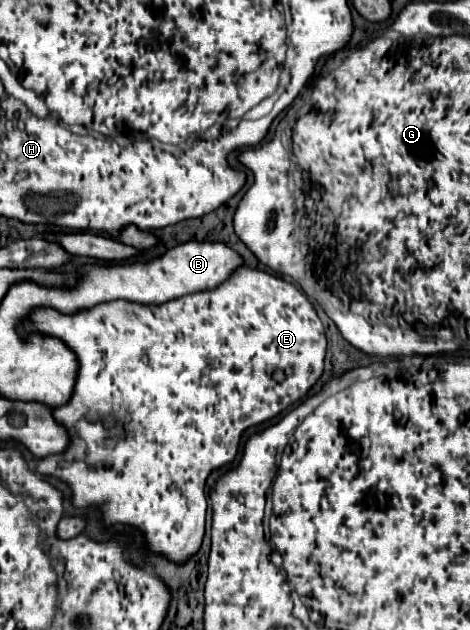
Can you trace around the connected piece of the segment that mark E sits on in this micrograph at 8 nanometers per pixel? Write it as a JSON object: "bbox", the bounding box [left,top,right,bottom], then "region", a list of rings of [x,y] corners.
{"bbox":[19,266,327,562],"region":[[[247,266],[239,268],[229,280],[225,280],[215,290],[181,296],[177,300],[161,305],[141,306],[141,304],[129,304],[129,302],[109,302],[109,304],[93,306],[89,310],[81,310],[79,314],[73,314],[73,316],[59,314],[51,308],[39,308],[33,312],[31,324],[23,326],[19,332],[25,334],[29,330],[39,330],[43,334],[61,338],[77,354],[79,374],[77,374],[75,394],[65,406],[69,414],[67,418],[85,418],[85,420],[101,422],[101,424],[121,424],[121,428],[137,428],[137,448],[133,448],[133,464],[129,464],[129,520],[125,520],[125,524],[137,526],[147,536],[147,544],[153,548],[153,552],[163,552],[173,562],[185,562],[201,546],[203,532],[205,532],[205,512],[207,512],[207,500],[205,500],[203,488],[205,488],[205,480],[209,472],[213,468],[233,462],[239,448],[239,438],[247,428],[275,418],[281,410],[289,408],[291,404],[295,404],[299,398],[307,394],[307,390],[323,374],[323,360],[325,360],[325,346],[327,346],[323,324],[313,304],[307,300],[307,296],[299,292],[291,282],[285,282],[263,270],[251,270]]]}

